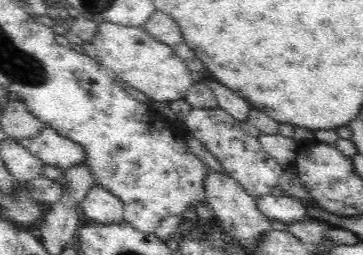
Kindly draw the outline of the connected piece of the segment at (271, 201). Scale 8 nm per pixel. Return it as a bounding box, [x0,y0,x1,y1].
[255,193,307,223]

